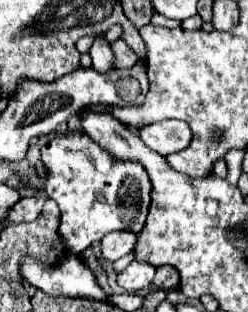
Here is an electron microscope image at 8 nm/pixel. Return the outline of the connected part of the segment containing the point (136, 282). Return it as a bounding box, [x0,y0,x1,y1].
[118,260,156,292]

